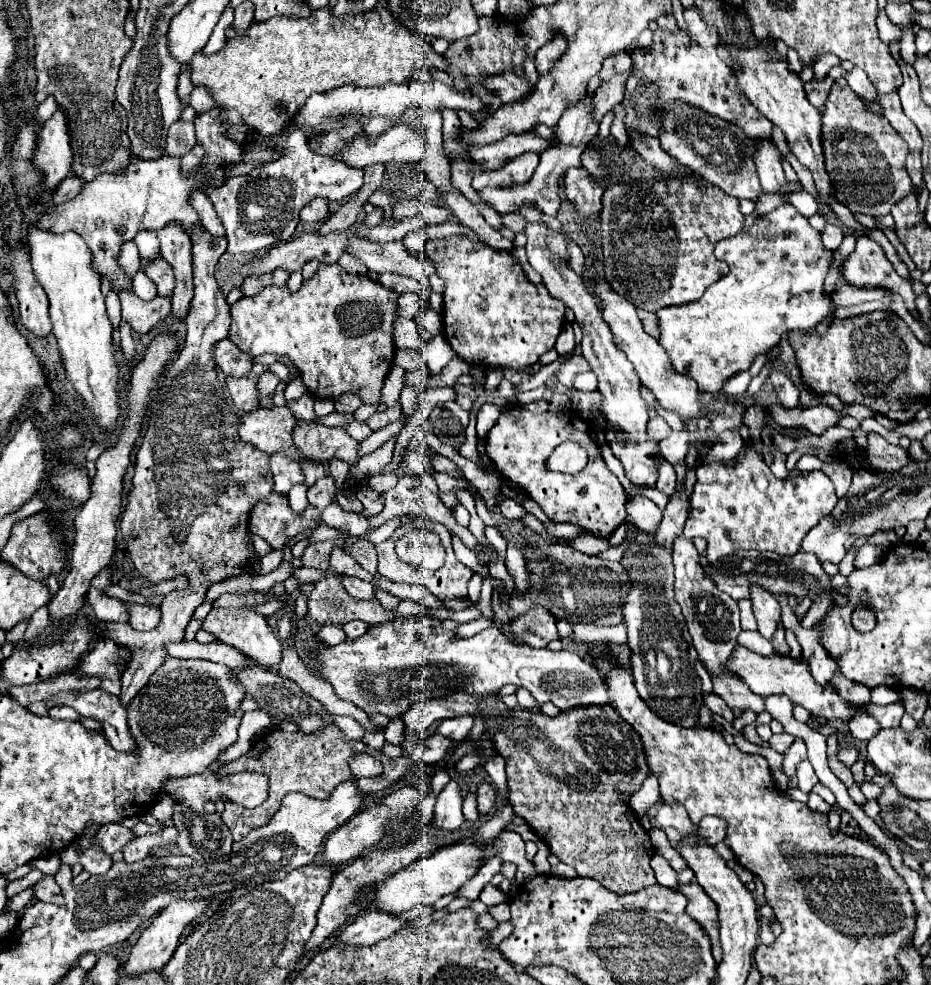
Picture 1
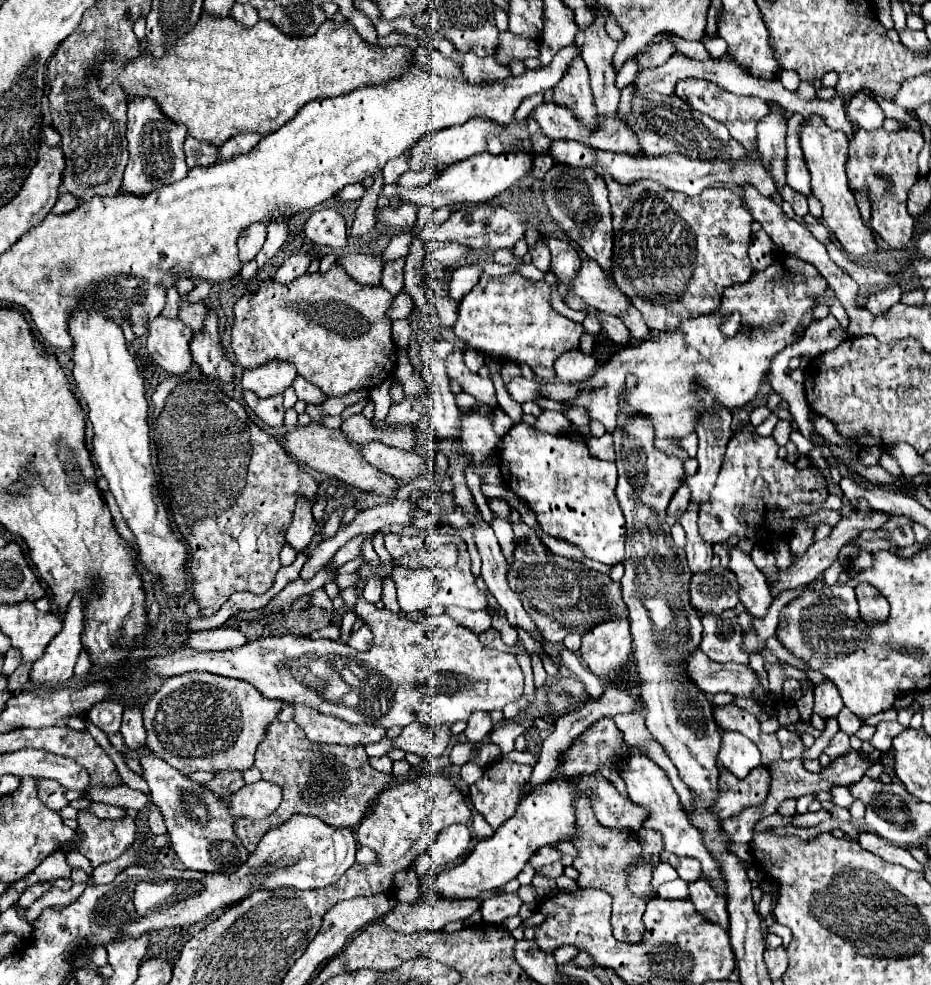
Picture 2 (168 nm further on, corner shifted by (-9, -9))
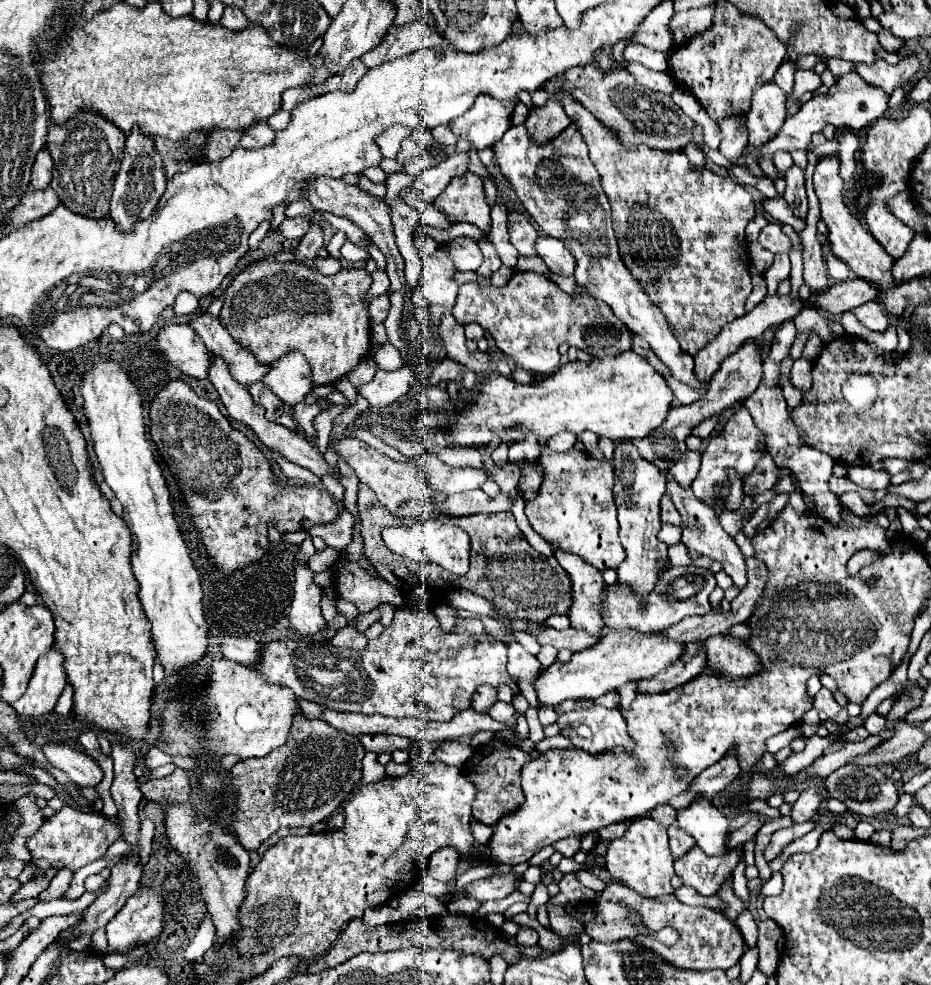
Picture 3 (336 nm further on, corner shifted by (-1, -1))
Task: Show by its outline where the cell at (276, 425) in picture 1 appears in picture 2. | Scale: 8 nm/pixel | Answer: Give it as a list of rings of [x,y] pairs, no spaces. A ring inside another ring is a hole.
[[[310,423],[308,427],[296,427],[294,431],[290,431],[286,435],[284,441],[288,453],[296,455],[296,459],[308,467],[312,467],[318,473],[324,473],[328,477],[336,477],[340,481],[344,481],[346,485],[364,489],[364,491],[372,491],[384,497],[396,497],[396,491],[400,489],[400,483],[394,477],[388,477],[386,473],[382,473],[380,469],[376,469],[374,465],[370,465],[368,461],[364,461],[362,457],[362,445],[352,443],[344,431],[340,429],[326,429],[322,425],[314,425]]]

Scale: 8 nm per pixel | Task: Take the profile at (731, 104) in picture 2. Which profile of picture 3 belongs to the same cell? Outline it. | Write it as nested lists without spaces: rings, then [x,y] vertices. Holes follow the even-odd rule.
[[[734,113],[720,121],[716,121],[722,133],[720,153],[732,163],[738,161],[744,147],[748,145],[748,129],[746,129],[746,113]]]

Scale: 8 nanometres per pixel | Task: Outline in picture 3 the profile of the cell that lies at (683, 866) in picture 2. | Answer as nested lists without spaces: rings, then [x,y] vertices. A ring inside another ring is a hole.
[[[670,825],[668,835],[670,835],[670,853],[674,859],[680,859],[696,845],[696,841],[692,841],[692,837],[688,837],[688,833],[684,833],[678,825]]]

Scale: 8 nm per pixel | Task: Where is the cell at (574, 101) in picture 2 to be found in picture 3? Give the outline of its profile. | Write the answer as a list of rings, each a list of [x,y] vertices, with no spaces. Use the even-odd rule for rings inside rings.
[[[558,91],[554,97],[562,103],[572,125],[576,125],[584,137],[584,143],[590,149],[590,159],[600,173],[602,189],[612,207],[614,231],[624,265],[632,277],[638,279],[650,301],[664,313],[680,347],[686,353],[696,355],[728,321],[746,313],[744,301],[752,291],[752,279],[748,273],[750,261],[746,255],[744,229],[756,215],[752,195],[730,177],[724,179],[710,169],[690,169],[682,151],[658,151],[646,145],[624,149],[616,137],[612,137],[612,133],[608,133],[608,129],[604,129],[604,125],[600,125],[600,121],[596,121],[596,117],[572,97],[572,93]]]

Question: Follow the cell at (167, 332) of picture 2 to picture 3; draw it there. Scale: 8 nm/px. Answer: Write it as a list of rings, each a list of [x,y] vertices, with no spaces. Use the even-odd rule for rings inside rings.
[[[164,325],[156,335],[156,343],[164,357],[184,375],[206,379],[210,351],[188,325]]]

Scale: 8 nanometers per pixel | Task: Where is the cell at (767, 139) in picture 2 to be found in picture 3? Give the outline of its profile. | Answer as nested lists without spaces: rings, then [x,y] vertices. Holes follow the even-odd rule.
[[[776,83],[756,87],[748,111],[748,144],[760,147],[767,143],[786,119],[786,95]]]

